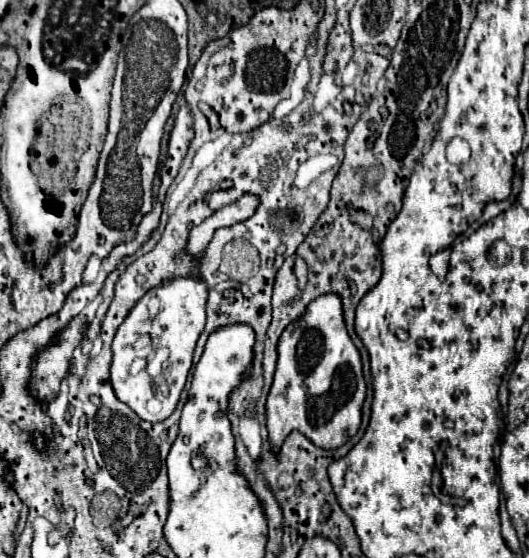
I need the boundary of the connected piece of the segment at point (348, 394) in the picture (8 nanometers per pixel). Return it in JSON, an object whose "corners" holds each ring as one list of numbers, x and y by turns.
{"corners":[[324,294,316,298,314,302,310,302,308,310,296,322,292,322,280,336,278,366,276,366,274,382,268,394,268,402,266,402,268,436,270,436,272,448,278,450,284,438,294,430,302,432,322,450,340,448,360,428,360,420,362,420,360,406,364,398,366,398,366,382,362,376,360,352,352,344,346,332,344,318,342,318,342,302,336,294]]}

